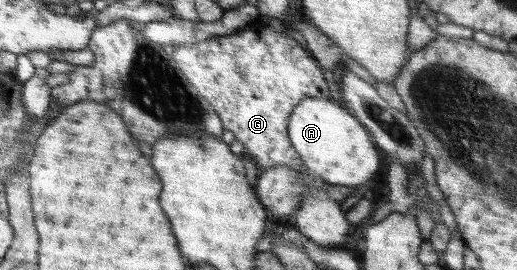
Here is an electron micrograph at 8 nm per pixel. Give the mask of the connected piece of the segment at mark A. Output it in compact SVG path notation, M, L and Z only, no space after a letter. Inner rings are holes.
M331 99L301 100L289 117L287 132L305 168L329 185L357 187L379 174L379 152L371 133Z

